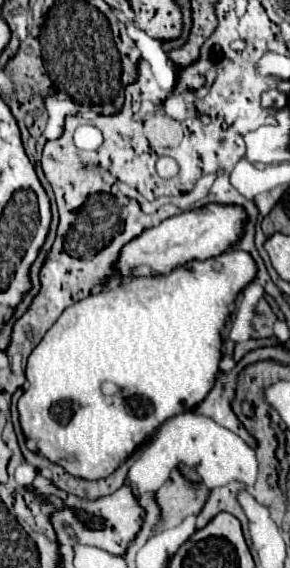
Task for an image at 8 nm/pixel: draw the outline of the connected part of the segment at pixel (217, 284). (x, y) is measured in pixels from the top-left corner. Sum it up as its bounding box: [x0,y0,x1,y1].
[18,250,258,480]

